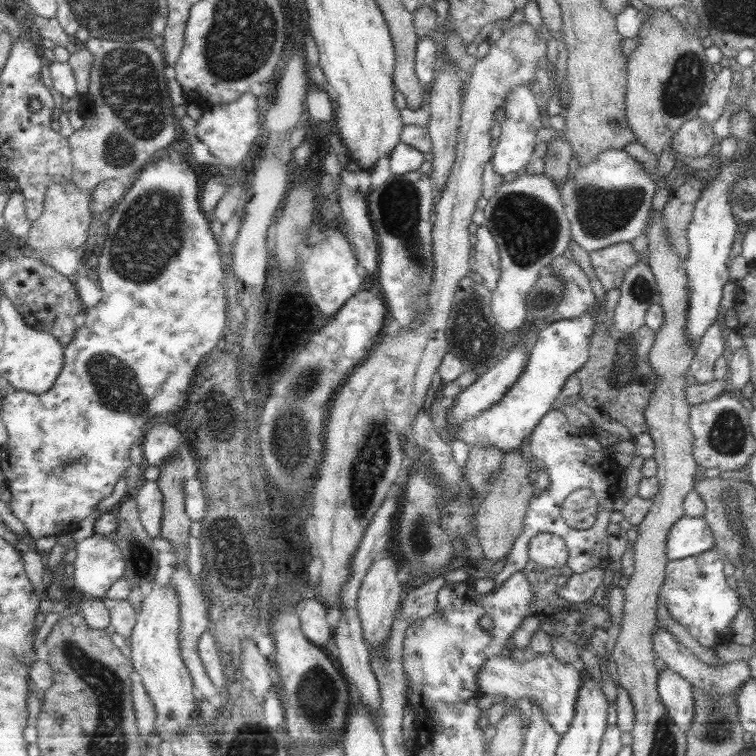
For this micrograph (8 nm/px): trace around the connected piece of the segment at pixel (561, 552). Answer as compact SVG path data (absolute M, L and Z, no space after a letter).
M550 532L536 534L527 546L529 560L544 568L560 568L567 564L568 548L562 538Z

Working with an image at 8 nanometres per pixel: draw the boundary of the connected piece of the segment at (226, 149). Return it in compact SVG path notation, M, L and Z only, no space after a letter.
M251 92L244 93L238 100L231 103L214 104L210 108L203 107L204 112L198 121L195 121L193 134L198 141L203 142L210 149L210 154L220 158L224 166L238 166L250 151L250 147L260 139L260 109L257 97Z

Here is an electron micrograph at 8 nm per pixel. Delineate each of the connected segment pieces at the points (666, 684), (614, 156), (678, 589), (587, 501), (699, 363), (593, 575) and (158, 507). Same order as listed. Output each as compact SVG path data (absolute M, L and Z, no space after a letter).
M666 668L659 674L657 692L670 720L686 732L694 720L695 701L692 686L678 673Z
M606 150L594 161L580 166L560 185L571 237L582 250L591 253L640 236L649 220L657 182L644 176L635 159L622 150Z
M716 548L683 559L671 560L666 565L664 583L658 593L659 602L670 611L671 618L684 626L692 639L695 639L706 649L712 649L724 642L728 643L730 639L734 638L732 625L742 607L738 592L728 587L726 583L723 565L724 561L720 560Z
M591 488L572 491L560 508L560 513L568 526L578 531L586 531L596 522L598 500Z
M723 319L716 320L706 334L702 336L700 344L696 347L692 363L688 365L688 374L698 382L698 384L710 384L714 380L714 363L718 357L726 354L724 348L724 338L722 338L722 328L725 326Z
M605 559L598 566L587 570L586 572L574 573L568 582L558 588L556 593L560 597L574 603L590 601L596 589L603 584L604 572L610 568L610 559Z
M144 480L132 492L138 504L139 518L150 538L160 536L163 496L155 480Z

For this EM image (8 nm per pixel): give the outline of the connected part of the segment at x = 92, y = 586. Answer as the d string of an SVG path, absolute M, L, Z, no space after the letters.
M94 533L76 543L74 579L86 597L102 599L108 588L124 576L123 552L107 537Z

